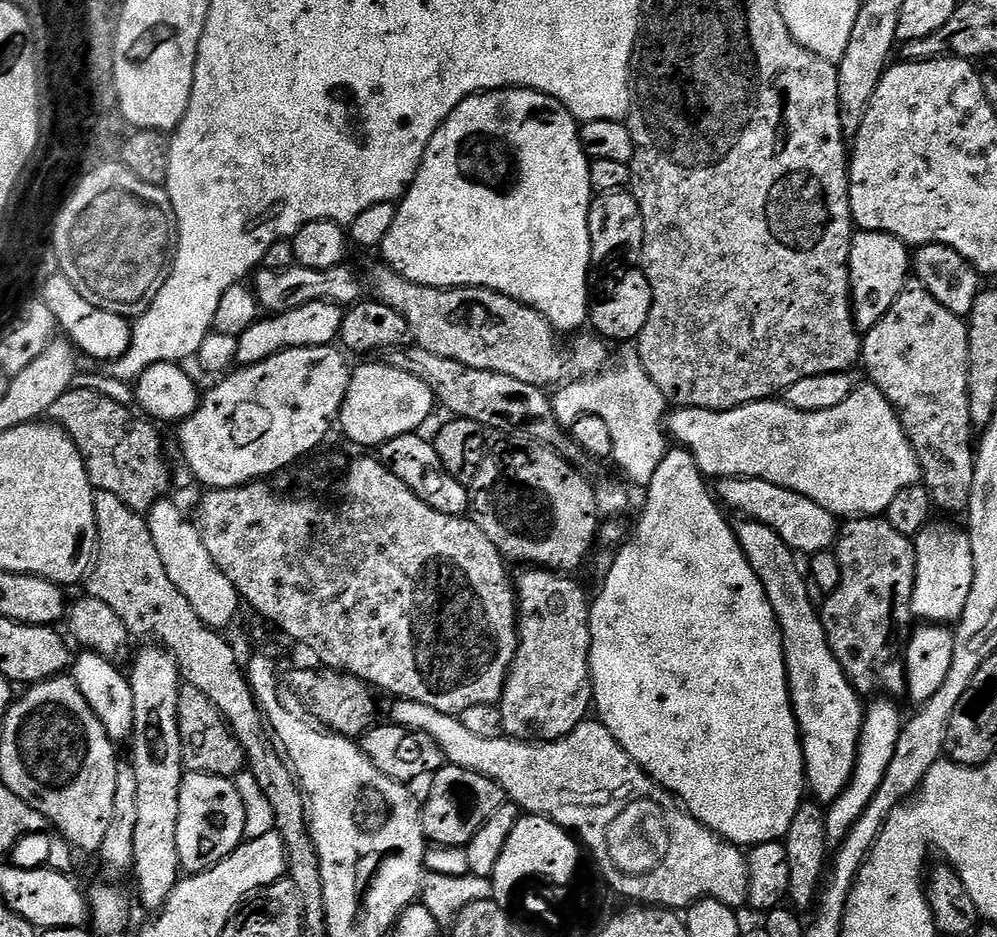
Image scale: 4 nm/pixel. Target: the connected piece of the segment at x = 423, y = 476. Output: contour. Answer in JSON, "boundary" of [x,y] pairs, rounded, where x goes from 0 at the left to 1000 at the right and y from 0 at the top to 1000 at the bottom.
{"boundary":[[[424,464],[400,465],[391,472],[380,475],[379,489],[395,506],[395,510],[403,510],[427,540],[439,544],[443,549],[465,551],[471,542],[471,525],[463,514],[459,514],[443,497],[443,489],[439,489],[437,475],[432,469],[424,470]]]}

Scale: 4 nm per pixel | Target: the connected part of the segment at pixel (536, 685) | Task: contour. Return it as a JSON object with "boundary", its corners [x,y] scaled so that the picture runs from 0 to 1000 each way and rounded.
{"boundary":[[[541,604],[526,608],[517,620],[520,641],[520,673],[522,688],[510,721],[506,726],[506,740],[499,752],[504,762],[506,785],[515,790],[549,792],[562,790],[591,767],[595,755],[594,717],[590,713],[592,681],[592,636],[573,614],[547,608]]]}

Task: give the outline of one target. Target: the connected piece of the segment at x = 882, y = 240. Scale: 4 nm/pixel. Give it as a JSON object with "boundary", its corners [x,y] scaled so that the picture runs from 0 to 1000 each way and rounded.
{"boundary":[[[860,247],[856,251],[853,265],[853,295],[855,337],[859,340],[859,349],[864,352],[873,351],[887,338],[889,331],[893,331],[893,327],[897,327],[901,314],[905,314],[912,302],[912,261],[888,248]]]}

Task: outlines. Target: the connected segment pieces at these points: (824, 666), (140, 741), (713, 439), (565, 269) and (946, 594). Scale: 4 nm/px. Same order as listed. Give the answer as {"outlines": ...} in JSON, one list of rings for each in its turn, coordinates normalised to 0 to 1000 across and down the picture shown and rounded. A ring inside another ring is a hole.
{"outlines":[[[[746,553],[737,560],[738,576],[742,586],[748,591],[756,613],[764,621],[768,630],[768,638],[772,638],[772,647],[776,647],[778,663],[786,682],[786,705],[790,716],[790,739],[794,742],[794,760],[798,763],[798,774],[802,776],[802,795],[806,798],[806,827],[808,841],[815,855],[829,860],[836,858],[849,843],[853,830],[857,826],[859,806],[861,805],[861,788],[867,774],[868,752],[865,744],[849,724],[845,711],[841,711],[841,702],[837,702],[837,694],[832,694],[832,685],[828,681],[828,672],[824,668],[822,650],[812,642],[812,623],[807,612],[798,603],[799,590],[772,566],[764,557]]],[[[151,689],[144,692],[131,705],[132,717],[128,727],[134,741],[134,775],[130,787],[132,808],[130,814],[134,830],[138,830],[138,878],[134,885],[134,916],[131,930],[136,931],[136,952],[140,961],[152,972],[159,974],[171,958],[175,946],[183,938],[181,912],[179,911],[179,860],[181,859],[181,840],[187,827],[183,809],[183,788],[179,775],[179,749],[183,723],[177,703],[168,692]]],[[[874,408],[860,412],[845,430],[837,433],[837,438],[801,440],[782,425],[757,427],[755,431],[745,431],[723,440],[679,434],[669,445],[668,461],[681,477],[693,482],[696,493],[707,509],[747,508],[767,512],[820,536],[820,540],[840,553],[883,551],[890,547],[901,523],[909,523],[909,519],[924,515],[925,512],[919,482],[903,454],[899,436],[885,420],[885,416],[881,416]]],[[[499,94],[495,98],[479,98],[467,105],[454,120],[447,130],[441,132],[440,139],[431,147],[431,156],[427,156],[427,164],[419,177],[419,186],[403,212],[397,218],[395,241],[391,241],[391,250],[387,250],[383,261],[384,276],[399,292],[403,292],[411,301],[436,307],[490,307],[499,314],[508,314],[544,335],[551,342],[559,355],[578,356],[585,346],[592,342],[592,311],[590,312],[590,289],[596,286],[594,281],[594,264],[592,263],[592,241],[590,229],[596,212],[592,194],[592,169],[586,163],[582,150],[582,132],[577,124],[556,105],[531,94]]],[[[935,555],[919,569],[916,581],[919,598],[918,634],[914,640],[916,658],[933,666],[960,665],[977,619],[977,593],[970,567],[951,557]]]]}

